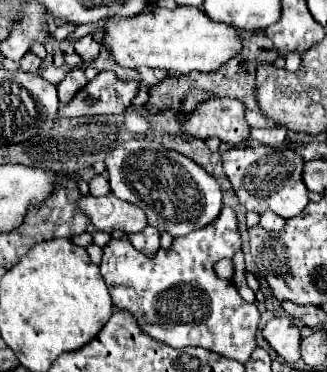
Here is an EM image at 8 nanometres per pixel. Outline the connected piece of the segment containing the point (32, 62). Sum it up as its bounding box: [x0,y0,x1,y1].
[18,52,40,72]

